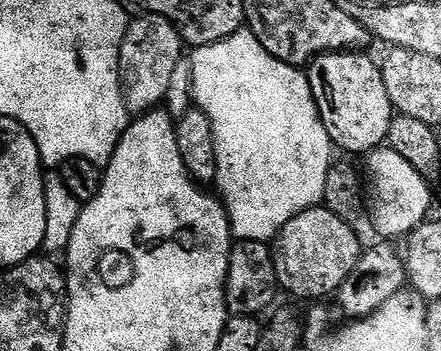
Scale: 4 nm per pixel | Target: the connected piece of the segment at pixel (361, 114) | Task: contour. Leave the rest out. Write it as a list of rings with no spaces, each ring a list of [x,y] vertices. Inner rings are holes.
[[[330,50],[314,55],[309,66],[307,75],[311,94],[317,103],[323,126],[334,145],[338,149],[346,148],[349,152],[361,152],[361,154],[368,154],[382,145],[388,134],[391,105],[387,90],[383,86],[378,61],[364,56],[361,50]]]

